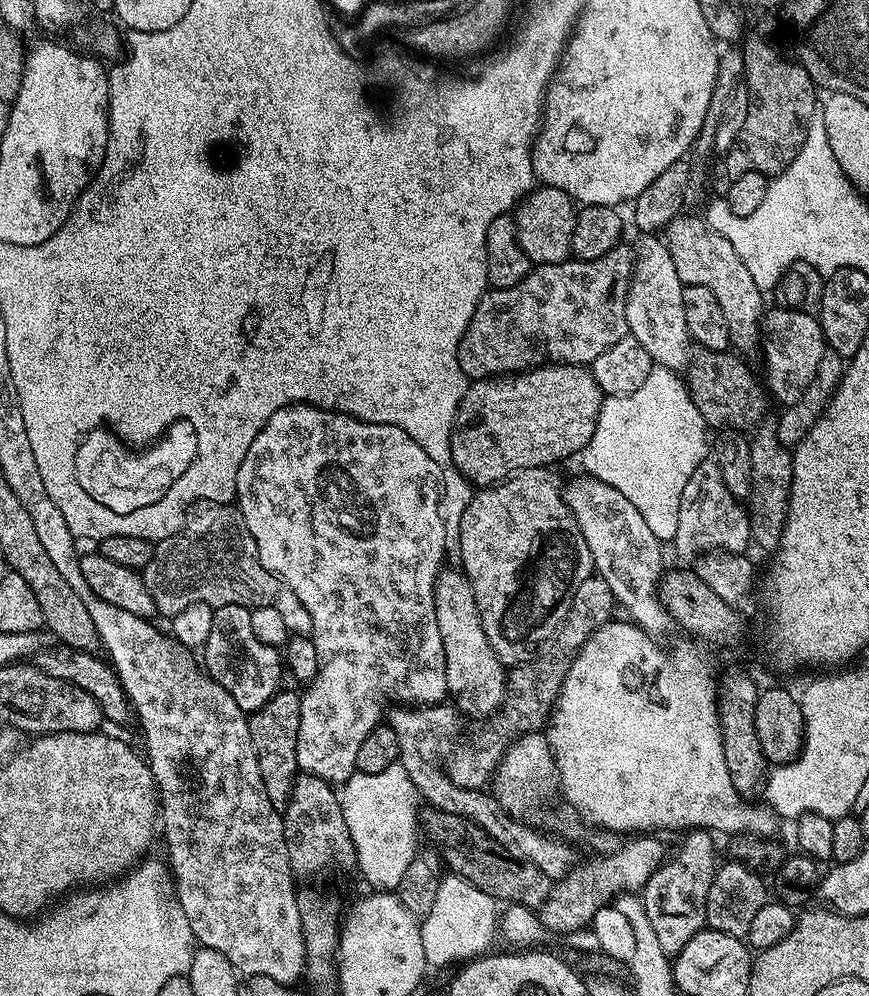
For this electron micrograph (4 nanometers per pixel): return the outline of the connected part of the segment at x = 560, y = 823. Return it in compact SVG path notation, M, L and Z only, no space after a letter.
M543 731L517 735L505 747L504 757L492 774L490 792L500 803L502 810L506 810L506 814L510 814L515 820L521 820L523 824L543 829L545 833L555 834L568 842L577 842L584 836L586 824L580 813L564 806L561 807L560 816L556 816L552 809L556 800L558 804L558 769L556 755L552 753L548 737Z

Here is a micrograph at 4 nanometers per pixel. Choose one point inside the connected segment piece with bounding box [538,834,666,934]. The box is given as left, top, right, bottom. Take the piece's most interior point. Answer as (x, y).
(574, 900)

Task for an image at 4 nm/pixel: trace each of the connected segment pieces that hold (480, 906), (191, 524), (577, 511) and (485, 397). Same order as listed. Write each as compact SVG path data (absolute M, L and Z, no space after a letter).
M455 874L445 875L439 884L430 914L420 924L422 948L431 967L464 962L483 955L498 932L498 902Z
M202 500L192 505L184 524L170 538L159 541L152 549L150 562L142 570L152 595L152 606L165 618L182 614L185 604L209 604L214 610L222 606L274 606L286 622L289 633L307 636L311 633L310 614L290 590L258 558L258 550L239 508Z
M587 474L579 475L574 477L569 484L567 481L562 491L564 500L568 503L568 509L572 511L578 522L578 530L582 530L582 538L586 538L586 546L590 546L590 558L595 575L604 580L606 586L610 586L617 605L628 611L626 616L631 623L636 624L649 636L661 638L660 636L666 635L671 628L674 628L672 616L664 609L660 601L660 578L666 571L664 552L660 549L663 548L662 541L654 534L654 530L650 530L650 526L646 526L646 518L642 518L638 506L634 506L634 502L618 494L614 486L606 486L606 482Z
M544 364L540 368L530 368L526 372L518 372L510 376L492 376L489 380L473 380L464 391L462 402L456 411L454 426L452 427L452 463L473 486L491 486L507 480L510 474L520 472L523 468L542 468L556 466L559 460L568 460L572 455L583 453L584 447L590 442L594 434L594 426L598 422L600 408L605 402L605 395L601 392L598 382L594 378L591 367L583 364Z

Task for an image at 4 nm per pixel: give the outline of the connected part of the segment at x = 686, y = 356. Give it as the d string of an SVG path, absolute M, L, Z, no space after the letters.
M652 234L643 235L636 244L637 259L627 294L626 320L629 335L641 342L655 365L675 372L690 363L690 337L686 310L682 306L685 285L678 278L667 244Z

